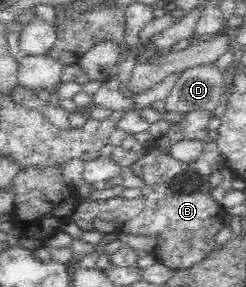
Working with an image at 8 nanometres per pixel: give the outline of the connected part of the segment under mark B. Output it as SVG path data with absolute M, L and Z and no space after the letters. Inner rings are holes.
M192 111L185 115L185 118L180 122L173 123L172 129L158 138L158 147L148 154L144 154L134 165L132 172L134 175L144 180L141 196L134 199L126 199L120 196L115 196L109 199L80 200L79 203L73 203L72 219L77 223L78 227L83 231L98 231L96 223L102 225L112 225L116 232L132 233L134 235L151 235L156 237L157 244L153 249L153 254L158 261L166 267L172 269L190 269L192 265L200 263L202 259L206 259L206 255L210 255L210 251L216 247L215 237L218 230L223 226L227 219L227 214L224 207L216 202L210 193L213 187L210 186L209 177L214 171L220 170L221 152L217 147L217 141L209 139L208 136L208 121L212 119L213 114L207 111ZM180 139L195 139L202 142L202 153L196 161L190 163L182 163L171 157L170 149L173 143Z

